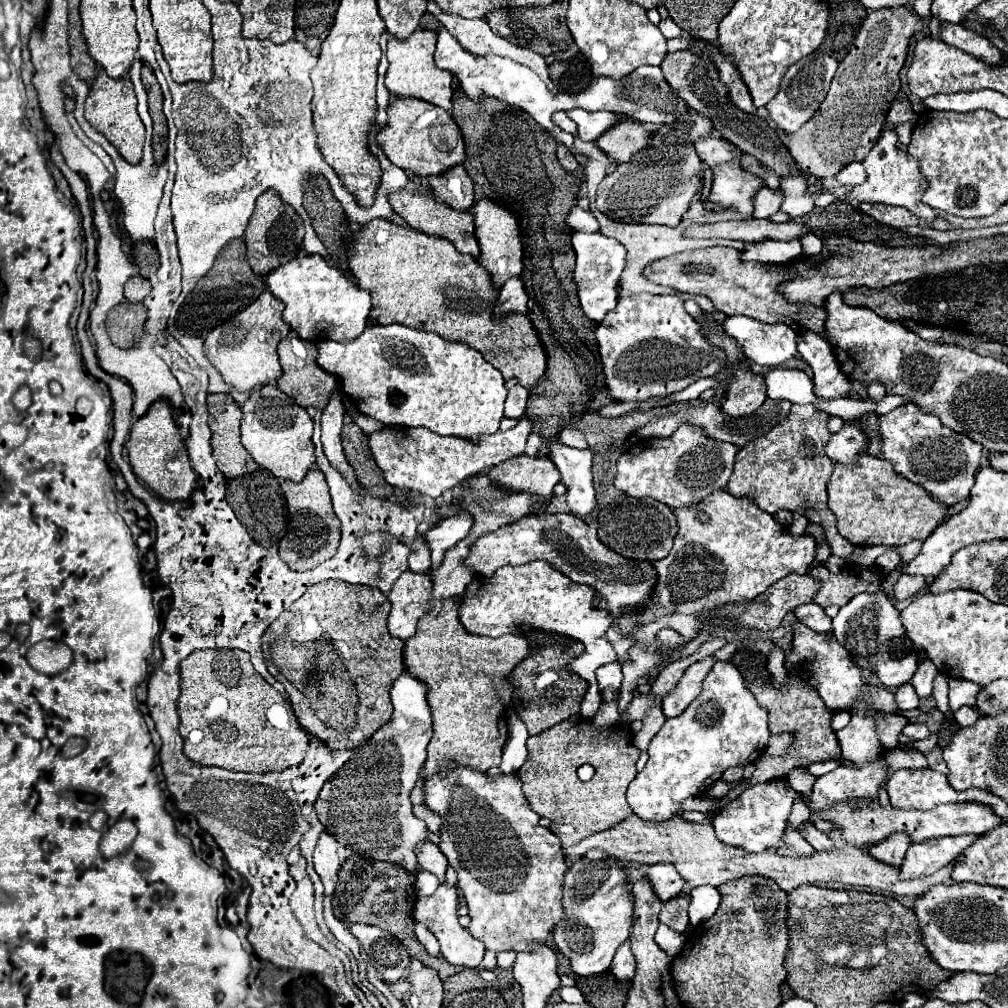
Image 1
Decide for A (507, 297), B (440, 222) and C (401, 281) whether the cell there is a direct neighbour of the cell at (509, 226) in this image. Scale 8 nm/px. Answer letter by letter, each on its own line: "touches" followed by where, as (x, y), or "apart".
A: touches (507, 281)
B: touches (474, 233)
C: touches (488, 275)

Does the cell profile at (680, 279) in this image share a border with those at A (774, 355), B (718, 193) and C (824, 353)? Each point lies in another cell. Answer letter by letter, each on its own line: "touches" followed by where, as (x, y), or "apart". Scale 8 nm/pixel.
A: touches (765, 321)
B: apart
C: touches (814, 331)

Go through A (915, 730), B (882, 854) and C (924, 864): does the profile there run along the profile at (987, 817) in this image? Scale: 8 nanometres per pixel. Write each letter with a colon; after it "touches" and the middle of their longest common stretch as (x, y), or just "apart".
A: apart
B: touches (893, 833)
C: touches (947, 835)

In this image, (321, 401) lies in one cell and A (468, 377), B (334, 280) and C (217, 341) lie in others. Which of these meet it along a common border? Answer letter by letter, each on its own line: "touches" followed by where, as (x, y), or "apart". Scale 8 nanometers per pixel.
A: touches (323, 367)
B: touches (303, 338)
C: touches (278, 356)

